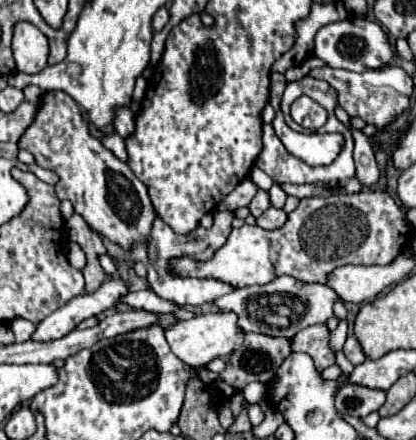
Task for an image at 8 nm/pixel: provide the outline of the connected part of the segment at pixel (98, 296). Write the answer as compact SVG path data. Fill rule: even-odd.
M108 278L98 290L74 296L56 312L52 312L52 316L44 318L44 324L38 324L32 340L54 340L66 336L84 318L98 316L100 312L116 308L116 304L120 304L120 298L126 296L128 290L130 290L128 280Z

